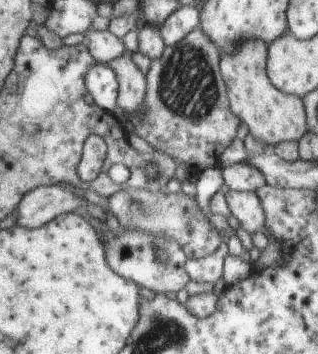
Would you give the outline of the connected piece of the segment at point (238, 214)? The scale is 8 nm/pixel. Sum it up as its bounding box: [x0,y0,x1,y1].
[225,190,265,235]

